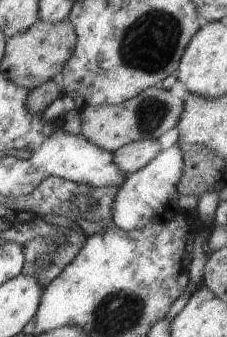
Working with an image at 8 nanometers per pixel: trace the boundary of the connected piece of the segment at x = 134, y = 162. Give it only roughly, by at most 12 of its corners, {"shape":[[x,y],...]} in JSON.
{"shape":[[158,139],[130,142],[113,153],[126,175],[162,150]]}

